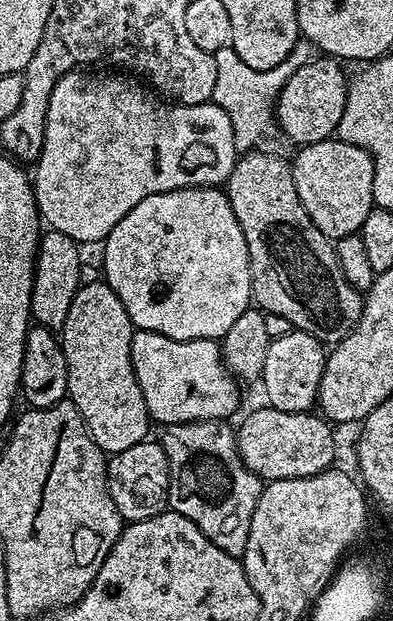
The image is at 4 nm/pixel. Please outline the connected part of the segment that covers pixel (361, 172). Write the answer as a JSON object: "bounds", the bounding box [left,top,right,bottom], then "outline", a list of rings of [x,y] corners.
{"bounds":[291,136,375,240],"outline":[[[337,136],[325,138],[315,144],[307,144],[296,152],[298,154],[291,158],[295,192],[299,192],[299,200],[307,212],[307,216],[311,216],[315,228],[319,228],[319,232],[323,232],[323,236],[327,236],[331,240],[358,233],[363,220],[367,220],[367,216],[375,209],[373,200],[375,164],[372,156],[355,144],[342,142]]]}

